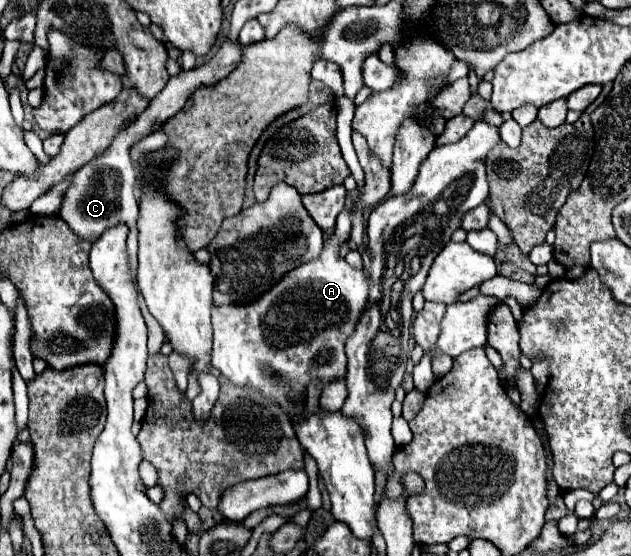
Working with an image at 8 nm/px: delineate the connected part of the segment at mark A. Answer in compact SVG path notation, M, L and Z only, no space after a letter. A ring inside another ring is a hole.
M344 210L338 216L336 228L344 232L342 242L328 238L324 242L322 254L306 264L300 264L284 274L284 278L266 290L262 296L248 304L220 304L212 308L212 328L214 328L214 346L212 346L212 366L218 368L224 376L228 376L234 384L246 384L264 392L264 396L272 396L286 412L290 404L286 404L286 394L304 396L312 378L320 378L324 384L336 376L344 376L346 372L346 354L344 344L346 338L354 332L356 320L364 310L368 300L368 282L364 274L346 264L340 256L340 246L350 238L350 220L352 212ZM260 364L268 364L274 368L278 378L270 378Z

